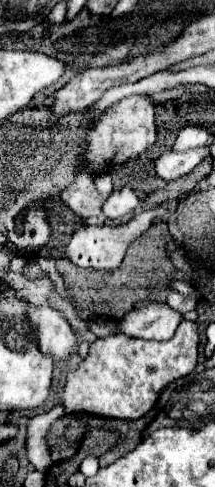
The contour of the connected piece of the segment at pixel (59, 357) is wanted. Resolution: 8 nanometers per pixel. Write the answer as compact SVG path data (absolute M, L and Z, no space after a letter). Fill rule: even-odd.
M31 305L29 311L41 333L43 353L49 353L53 361L65 361L73 351L77 351L75 331L57 309Z

